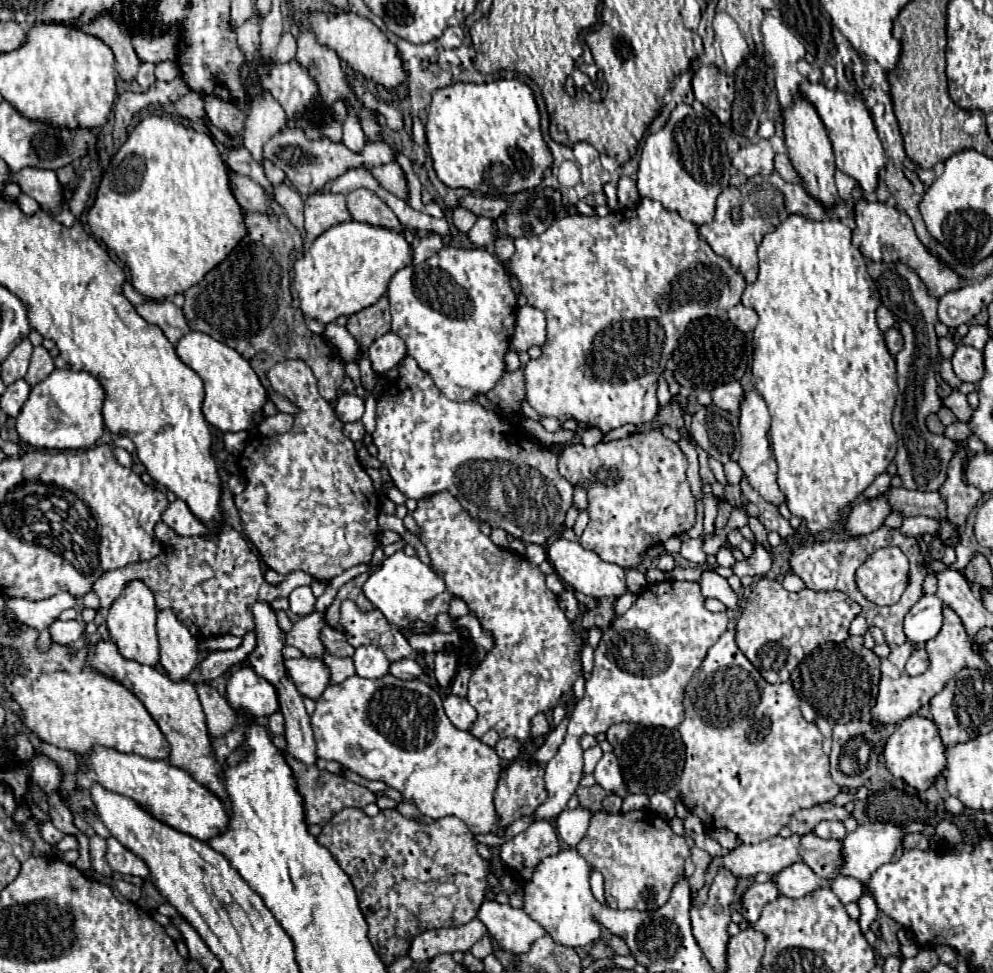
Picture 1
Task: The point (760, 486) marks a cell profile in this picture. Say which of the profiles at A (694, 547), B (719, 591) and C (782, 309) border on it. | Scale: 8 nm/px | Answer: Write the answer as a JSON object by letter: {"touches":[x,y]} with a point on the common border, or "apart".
{"A":"apart","B":"apart","C":{"touches":[771,444]}}

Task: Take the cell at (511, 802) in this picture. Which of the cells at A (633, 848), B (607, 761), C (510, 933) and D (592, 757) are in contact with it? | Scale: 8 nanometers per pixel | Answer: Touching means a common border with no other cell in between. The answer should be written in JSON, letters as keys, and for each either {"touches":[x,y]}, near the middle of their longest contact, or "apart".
{"A":"apart","B":"apart","C":"apart","D":"apart"}

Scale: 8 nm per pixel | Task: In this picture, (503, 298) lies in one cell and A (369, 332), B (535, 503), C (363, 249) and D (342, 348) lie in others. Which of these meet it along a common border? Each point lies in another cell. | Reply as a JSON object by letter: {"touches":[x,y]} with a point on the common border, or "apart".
{"A":{"touches":[389,311]},"B":{"touches":[435,383]},"C":{"touches":[393,275]},"D":"apart"}

